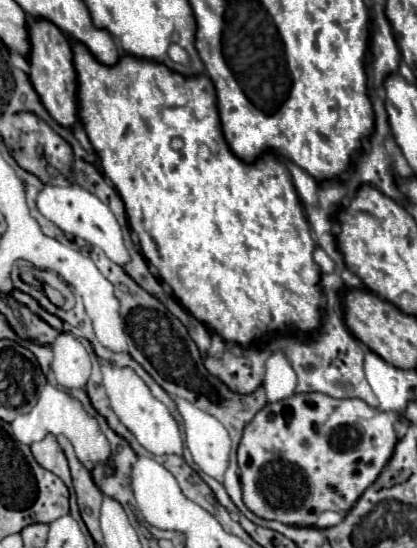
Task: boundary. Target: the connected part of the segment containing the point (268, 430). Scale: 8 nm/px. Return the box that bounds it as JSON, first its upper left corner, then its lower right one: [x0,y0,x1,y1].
[238,393,398,527]

